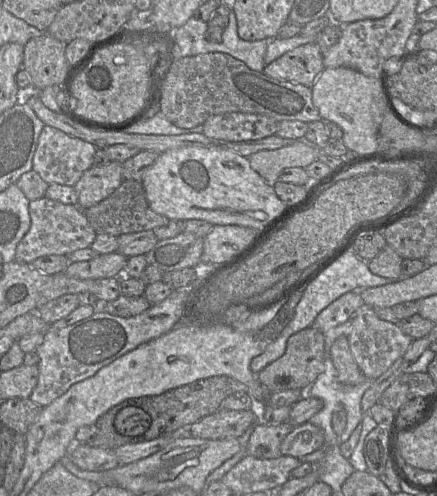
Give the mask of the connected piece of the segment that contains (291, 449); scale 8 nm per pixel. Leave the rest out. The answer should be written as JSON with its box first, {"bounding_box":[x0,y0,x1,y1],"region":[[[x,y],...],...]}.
{"bounding_box":[280,422,324,458],"region":[[[306,422],[293,427],[283,439],[280,450],[282,455],[302,458],[322,448],[324,443],[323,430],[310,422]]]}

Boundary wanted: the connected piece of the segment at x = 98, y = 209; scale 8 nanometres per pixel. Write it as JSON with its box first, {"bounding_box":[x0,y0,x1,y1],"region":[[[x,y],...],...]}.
{"bounding_box":[82,180,169,237],"region":[[[125,180],[106,199],[98,204],[82,209],[89,224],[97,234],[119,237],[124,234],[155,230],[168,223],[169,219],[154,212],[148,204],[142,182]]]}

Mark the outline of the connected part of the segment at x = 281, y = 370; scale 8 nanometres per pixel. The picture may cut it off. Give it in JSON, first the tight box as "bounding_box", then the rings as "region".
{"bounding_box":[258,327,325,392],"region":[[[313,327],[293,334],[287,341],[285,353],[258,372],[258,380],[271,392],[310,387],[325,370],[324,344],[324,334]]]}

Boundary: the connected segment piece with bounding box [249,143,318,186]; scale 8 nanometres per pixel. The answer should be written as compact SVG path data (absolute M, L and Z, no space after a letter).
M303 144L285 146L276 150L262 150L249 157L249 163L269 185L274 186L286 168L306 168L316 160L314 149Z

